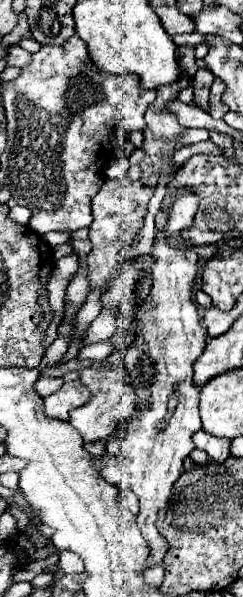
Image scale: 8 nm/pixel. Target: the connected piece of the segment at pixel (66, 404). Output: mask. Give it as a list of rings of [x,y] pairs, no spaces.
[[[65,382],[55,394],[43,398],[43,412],[49,418],[67,420],[69,410],[85,406],[91,400],[91,392],[79,382]]]

